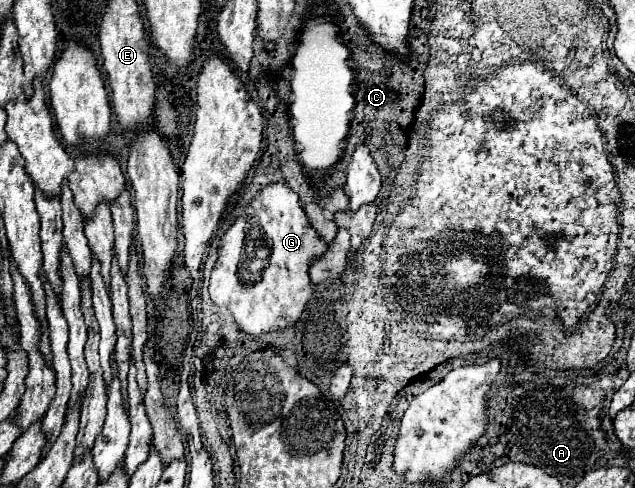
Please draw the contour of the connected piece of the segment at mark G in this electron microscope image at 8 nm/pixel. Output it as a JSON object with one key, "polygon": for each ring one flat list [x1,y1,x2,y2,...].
{"polygon":[[284,181,272,183,252,199,244,215,240,215,220,239,218,261,210,275,210,297,214,305,228,307,240,331,250,337,260,337,294,327,296,321,304,315,308,301,312,299,314,285,310,283,308,267,312,261,320,259,324,251,328,251,328,245,320,237,316,237,316,231,308,223,308,217,300,205,300,197,292,189,288,189]]}

